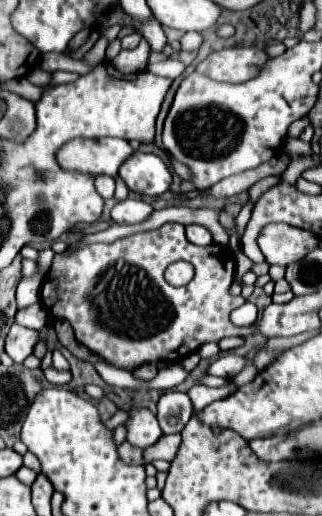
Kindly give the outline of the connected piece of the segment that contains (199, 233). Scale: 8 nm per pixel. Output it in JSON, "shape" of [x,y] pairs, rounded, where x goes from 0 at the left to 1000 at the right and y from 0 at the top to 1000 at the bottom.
{"shape":[[[590,434],[578,438],[578,457],[596,473],[609,477],[652,477],[658,473],[658,453],[646,442],[634,438],[615,438],[615,434]]]}

